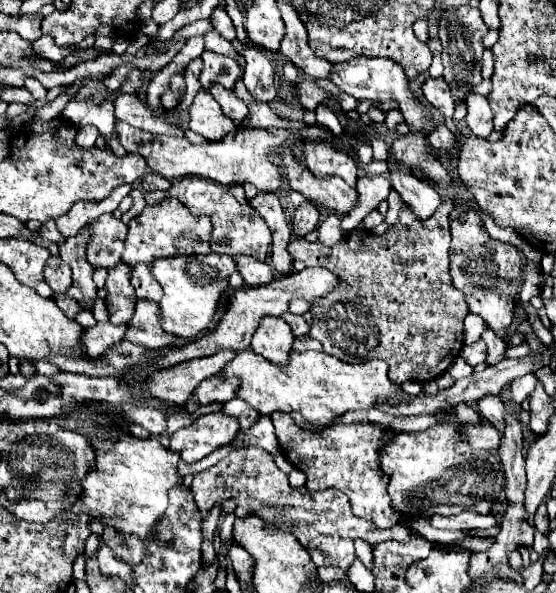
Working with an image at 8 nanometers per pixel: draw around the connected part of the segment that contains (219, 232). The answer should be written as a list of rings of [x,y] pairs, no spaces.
[[[184,177],[172,183],[170,195],[180,195],[180,201],[194,213],[194,215],[208,215],[212,219],[212,243],[210,249],[220,255],[250,255],[258,261],[266,259],[266,251],[272,243],[272,233],[264,219],[250,207],[244,187],[242,185],[216,185],[214,181],[202,177]]]

